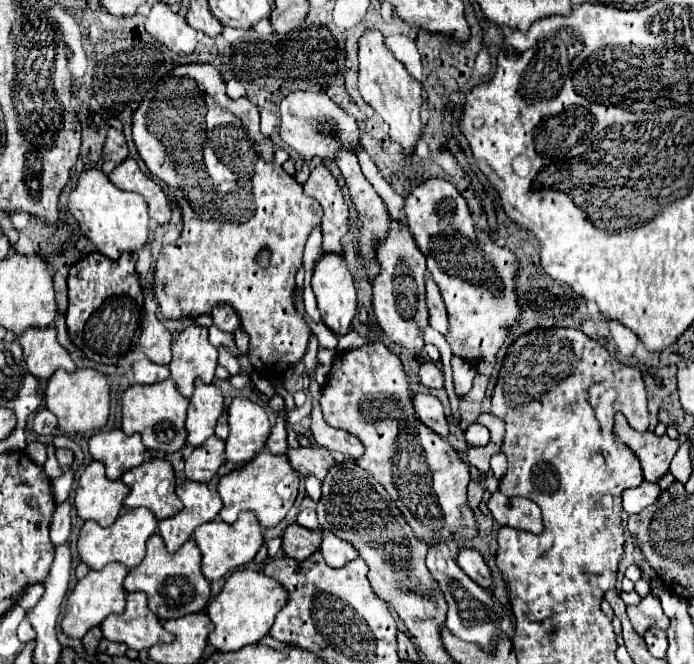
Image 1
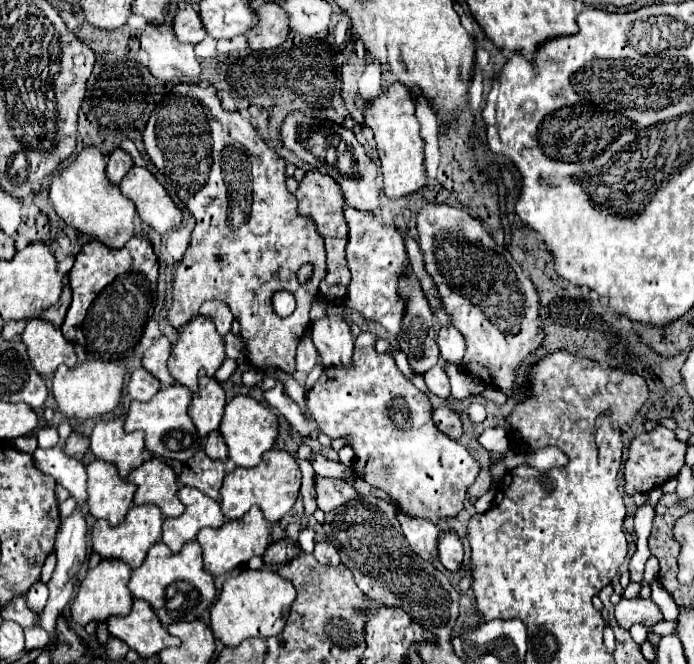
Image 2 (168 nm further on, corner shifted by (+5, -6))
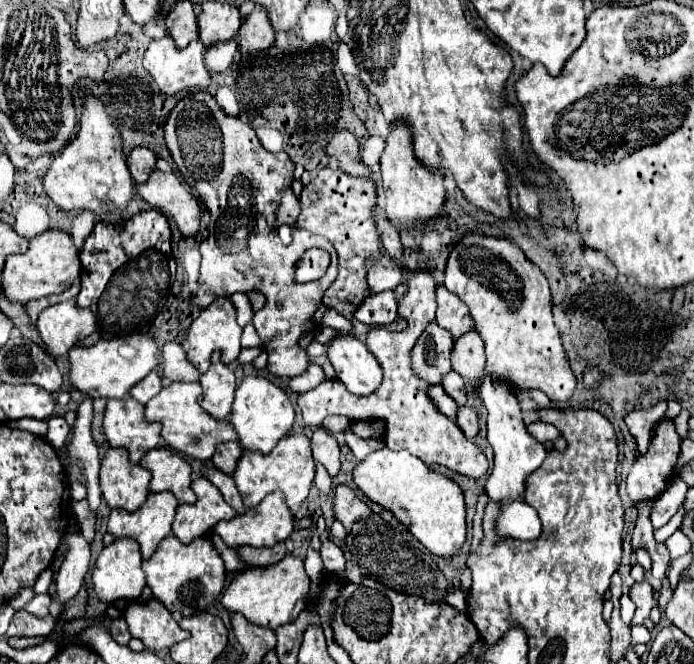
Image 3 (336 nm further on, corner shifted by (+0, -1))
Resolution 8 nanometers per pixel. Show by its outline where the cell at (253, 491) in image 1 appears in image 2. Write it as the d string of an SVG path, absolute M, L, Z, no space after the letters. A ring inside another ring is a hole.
M272 448L264 454L264 462L258 464L256 468L234 468L224 476L224 484L220 488L222 494L220 508L228 520L236 520L242 518L250 510L250 506L256 504L262 508L268 522L276 522L294 506L300 494L300 480L302 472L296 458L286 450Z

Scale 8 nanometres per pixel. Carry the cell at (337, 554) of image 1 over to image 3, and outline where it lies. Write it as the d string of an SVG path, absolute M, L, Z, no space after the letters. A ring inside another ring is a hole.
M325 541L321 545L321 559L323 559L323 565L327 571L341 571L345 567L343 551L333 541Z

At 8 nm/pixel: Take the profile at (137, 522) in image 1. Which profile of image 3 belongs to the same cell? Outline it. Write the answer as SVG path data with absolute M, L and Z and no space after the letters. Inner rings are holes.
M167 491L149 493L147 501L133 513L111 509L107 533L111 533L115 539L135 539L141 545L143 559L149 559L159 543L169 535L177 505L177 499Z

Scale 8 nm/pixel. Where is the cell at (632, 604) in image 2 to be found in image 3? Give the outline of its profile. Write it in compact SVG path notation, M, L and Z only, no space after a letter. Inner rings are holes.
M641 581L641 583L635 583L631 589L629 589L629 597L631 601L637 605L637 611L635 611L635 617L631 621L631 625L645 625L647 629L653 629L655 623L649 619L649 611L657 605L657 601L653 599L653 589L647 581Z

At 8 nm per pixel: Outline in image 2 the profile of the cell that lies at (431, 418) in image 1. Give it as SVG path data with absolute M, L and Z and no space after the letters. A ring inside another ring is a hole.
M448 406L436 408L434 410L434 422L446 436L450 436L454 440L458 440L462 436L462 418L452 408L448 408Z

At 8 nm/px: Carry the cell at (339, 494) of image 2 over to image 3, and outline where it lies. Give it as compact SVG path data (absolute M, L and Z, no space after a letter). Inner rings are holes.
M337 485L335 487L333 511L335 511L335 519L339 519L347 531L351 529L353 521L367 517L371 513L367 503L363 499L359 499L357 493L349 485Z

